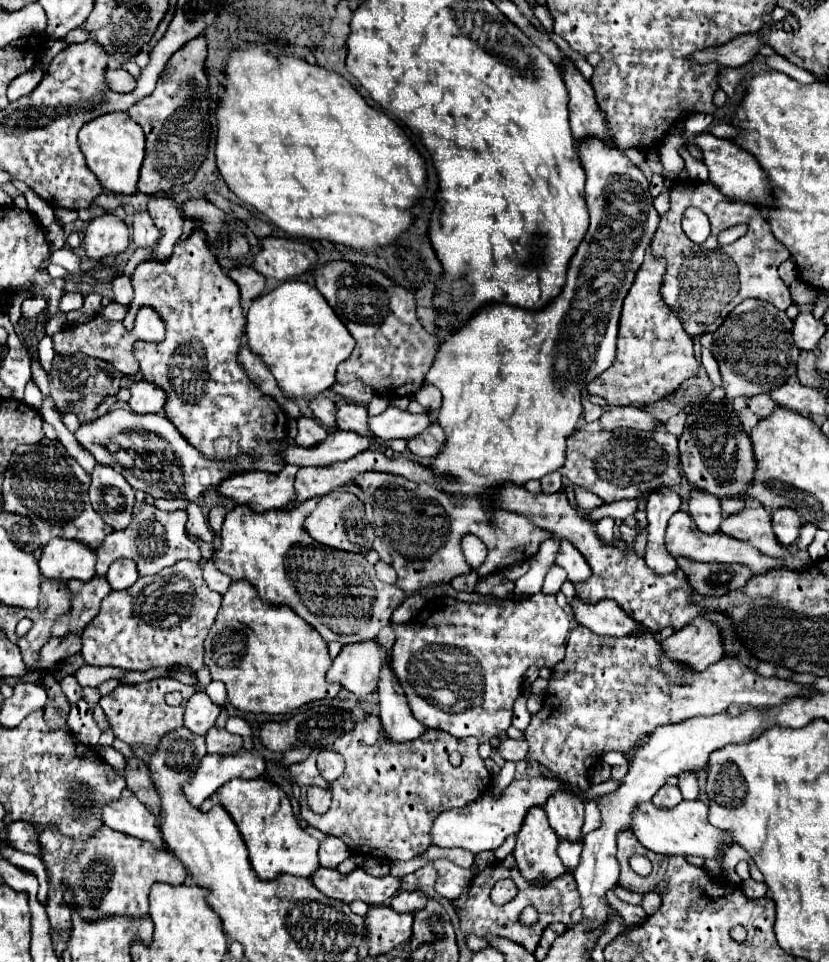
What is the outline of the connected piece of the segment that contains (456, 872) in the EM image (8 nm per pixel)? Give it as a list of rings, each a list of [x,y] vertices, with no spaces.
[[[436,860],[434,868],[438,870],[438,880],[436,880],[436,892],[448,900],[456,900],[472,880],[472,870],[464,870],[454,866],[448,860]]]

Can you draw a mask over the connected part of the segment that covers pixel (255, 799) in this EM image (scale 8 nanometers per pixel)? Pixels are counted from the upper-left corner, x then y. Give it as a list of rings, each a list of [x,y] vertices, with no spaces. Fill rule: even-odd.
[[[264,776],[256,780],[234,778],[220,786],[208,800],[204,800],[202,810],[210,810],[214,804],[222,804],[234,818],[246,846],[250,852],[250,864],[262,880],[272,880],[278,874],[294,874],[308,878],[318,868],[318,840],[308,836],[296,822],[288,796],[278,784],[272,784]]]

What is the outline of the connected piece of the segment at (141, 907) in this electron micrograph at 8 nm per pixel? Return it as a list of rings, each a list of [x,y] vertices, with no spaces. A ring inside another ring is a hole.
[[[102,826],[96,832],[96,838],[90,838],[88,842],[72,840],[60,834],[56,828],[36,830],[50,878],[48,904],[64,904],[62,884],[68,884],[74,890],[74,900],[80,906],[80,914],[88,920],[112,914],[146,916],[152,882],[166,882],[176,886],[184,884],[186,868],[172,852],[158,850],[144,840],[124,836],[122,832],[116,832],[108,826]]]

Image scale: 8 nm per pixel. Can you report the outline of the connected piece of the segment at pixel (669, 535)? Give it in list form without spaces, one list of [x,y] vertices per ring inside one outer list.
[[[682,510],[672,514],[672,518],[668,520],[668,528],[666,528],[666,536],[664,536],[664,546],[666,546],[670,556],[688,556],[690,560],[696,560],[696,562],[722,562],[722,564],[736,562],[736,564],[746,564],[754,574],[764,574],[770,568],[780,568],[782,566],[782,564],[776,564],[776,560],[760,554],[750,544],[740,542],[740,540],[730,538],[730,536],[724,536],[722,532],[714,532],[712,536],[700,532],[696,528],[694,520],[690,518],[690,514],[686,514]]]

